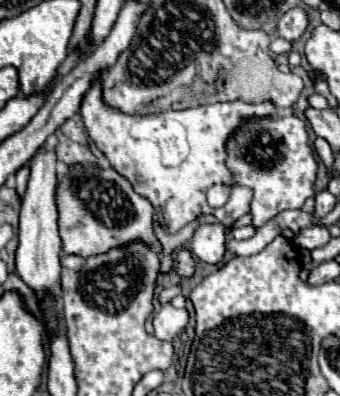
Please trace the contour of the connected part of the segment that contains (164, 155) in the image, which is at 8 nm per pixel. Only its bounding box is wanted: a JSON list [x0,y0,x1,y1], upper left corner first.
[80,79,278,235]

